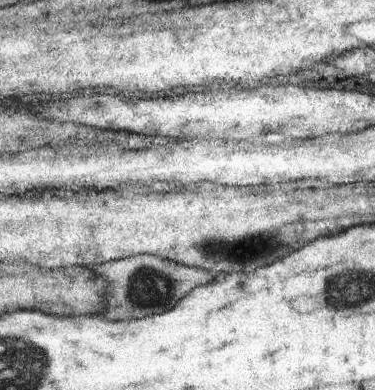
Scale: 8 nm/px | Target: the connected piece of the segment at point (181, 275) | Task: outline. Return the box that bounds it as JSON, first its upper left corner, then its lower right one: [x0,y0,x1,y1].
[91,255,220,321]

